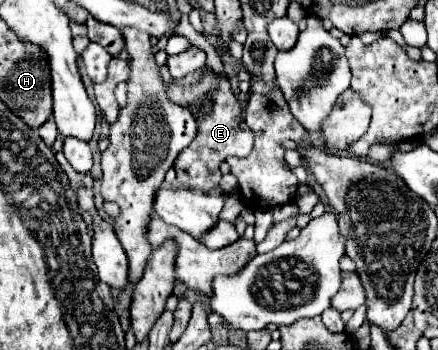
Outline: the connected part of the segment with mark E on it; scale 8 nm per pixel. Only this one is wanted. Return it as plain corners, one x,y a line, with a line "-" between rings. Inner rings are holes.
212,74
212,76
206,76
202,78
200,84
196,86
188,86
188,88
182,88
178,84
172,84
168,86
168,98
172,98
176,104
188,104
188,102
198,102
200,106
200,100
204,96
204,92
208,88
216,88
214,90
214,110
208,114
208,116
202,116
202,112
198,110
198,122
200,122
200,130
194,138
194,142
176,158
176,174
178,174
178,182
186,188
194,188
194,190
204,190
204,192
210,192
210,190
216,190
218,184
220,184
220,162
226,160
228,156
236,154
236,156
248,156
248,152
252,150
252,132
250,128
242,128
244,120
242,120
242,108
240,108
240,102
236,100
234,92
230,90
230,82
218,74

